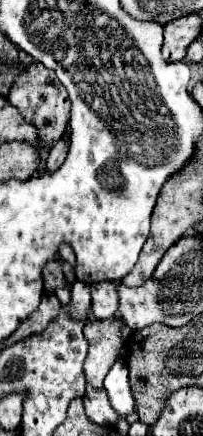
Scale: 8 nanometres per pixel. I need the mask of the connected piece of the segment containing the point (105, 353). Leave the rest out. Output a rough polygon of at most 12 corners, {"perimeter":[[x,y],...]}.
{"perimeter":[[119,318],[89,322],[87,382],[103,386],[123,346]]}

